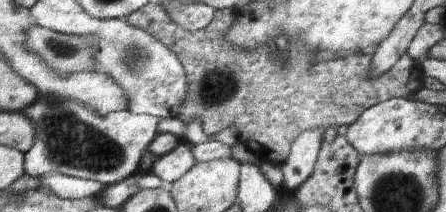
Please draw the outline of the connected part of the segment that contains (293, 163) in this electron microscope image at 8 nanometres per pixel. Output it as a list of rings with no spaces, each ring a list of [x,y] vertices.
[[[307,130],[294,139],[288,158],[280,165],[283,172],[282,183],[287,189],[295,191],[311,177],[322,146],[322,135],[321,130]]]

